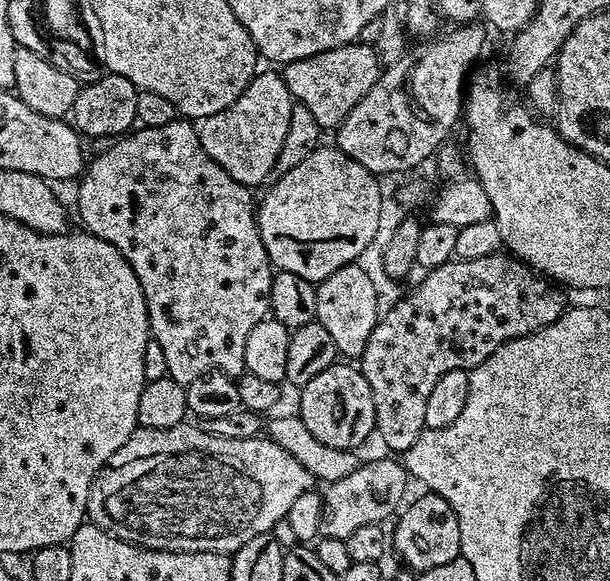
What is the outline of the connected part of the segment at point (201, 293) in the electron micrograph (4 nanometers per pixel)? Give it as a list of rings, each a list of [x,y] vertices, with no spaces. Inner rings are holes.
[[[177,118],[174,122],[170,122],[166,126],[154,126],[153,128],[145,128],[143,126],[137,127],[135,130],[119,137],[96,161],[89,163],[85,167],[82,175],[79,177],[78,185],[80,184],[80,193],[76,196],[76,208],[80,211],[80,220],[85,229],[91,232],[93,236],[102,238],[106,242],[110,242],[123,254],[126,258],[126,262],[130,262],[130,266],[134,270],[134,274],[138,278],[138,282],[142,286],[142,294],[146,298],[146,310],[148,311],[148,326],[150,329],[151,339],[158,342],[158,346],[162,346],[163,352],[166,353],[166,366],[168,367],[168,375],[174,378],[174,382],[187,386],[190,382],[194,382],[194,378],[198,378],[202,374],[211,372],[213,370],[217,372],[224,372],[228,376],[233,378],[239,378],[244,375],[244,355],[246,354],[246,337],[249,336],[250,330],[254,330],[254,326],[258,326],[258,322],[262,322],[266,319],[270,312],[270,286],[272,285],[272,277],[274,275],[274,265],[271,260],[268,259],[266,254],[266,246],[262,242],[260,237],[260,228],[256,224],[257,209],[254,207],[254,200],[252,204],[252,196],[245,185],[239,184],[234,178],[230,178],[230,174],[226,174],[226,170],[222,170],[222,166],[218,166],[218,162],[214,162],[214,158],[210,158],[210,154],[206,154],[206,150],[202,146],[200,141],[200,133],[187,119]]]

